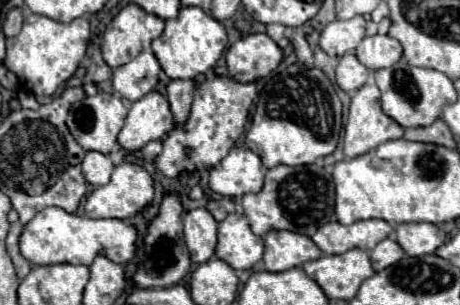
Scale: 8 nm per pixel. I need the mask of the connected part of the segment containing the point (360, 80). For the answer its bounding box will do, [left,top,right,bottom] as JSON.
[337,54,369,92]

